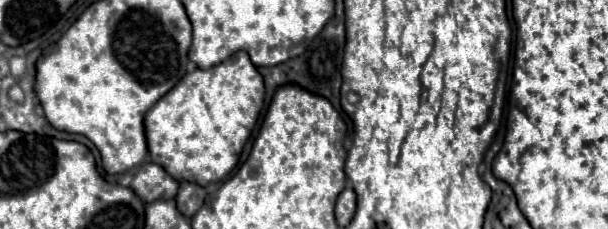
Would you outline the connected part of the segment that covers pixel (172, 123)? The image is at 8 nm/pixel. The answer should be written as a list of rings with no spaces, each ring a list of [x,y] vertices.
[[[237,52],[225,62],[207,70],[193,70],[185,74],[177,86],[173,86],[161,100],[157,100],[145,114],[145,136],[149,148],[149,160],[157,162],[177,182],[193,182],[207,186],[223,180],[239,162],[239,154],[257,122],[263,108],[265,86],[257,68],[251,64],[247,52]]]

